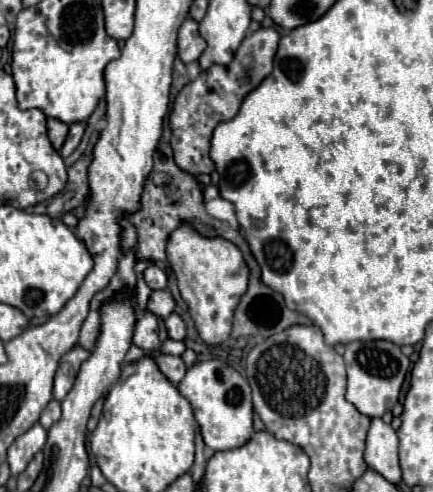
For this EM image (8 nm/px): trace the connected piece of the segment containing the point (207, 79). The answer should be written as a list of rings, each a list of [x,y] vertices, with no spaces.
[[[260,28],[252,32],[244,38],[234,60],[228,66],[212,66],[180,90],[170,114],[172,150],[180,170],[194,176],[210,174],[214,170],[214,162],[208,156],[212,132],[222,120],[232,120],[240,110],[242,98],[272,72],[272,60],[278,48],[278,40],[280,34],[276,28]]]

